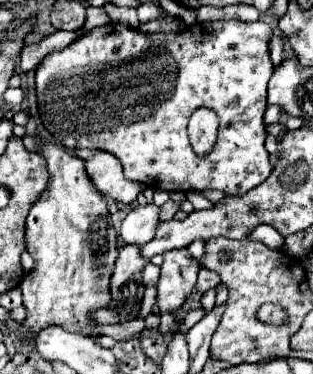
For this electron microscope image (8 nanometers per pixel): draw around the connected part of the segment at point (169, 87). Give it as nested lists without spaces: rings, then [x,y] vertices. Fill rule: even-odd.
[[[217,20],[193,24],[175,32],[175,42],[153,42],[151,34],[123,24],[105,24],[77,38],[63,50],[47,54],[37,66],[37,100],[43,126],[65,148],[107,150],[123,164],[129,180],[147,184],[153,190],[221,190],[227,196],[243,196],[265,182],[271,174],[269,154],[263,146],[267,130],[263,112],[267,108],[267,82],[273,74],[269,40],[273,30],[267,22]],[[195,108],[211,108],[219,118],[213,150],[199,158],[191,150],[187,122]]]

